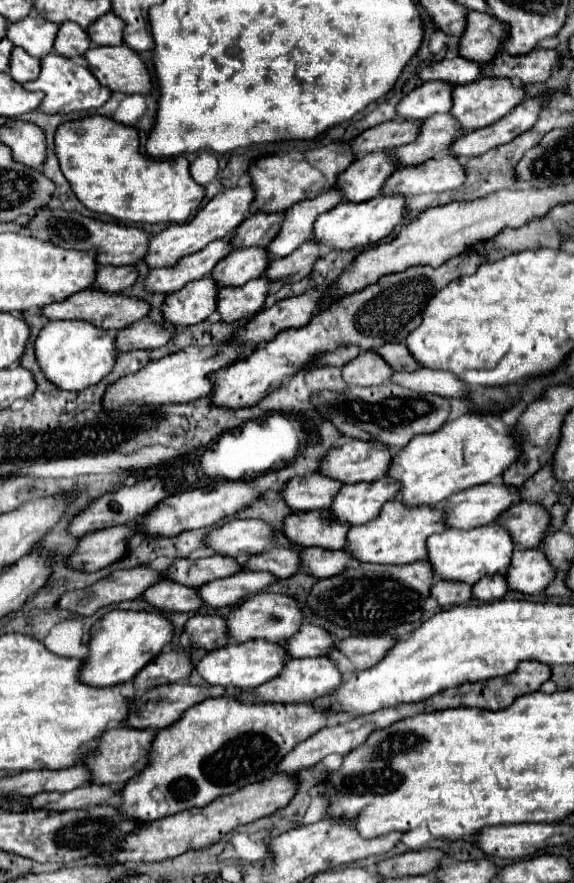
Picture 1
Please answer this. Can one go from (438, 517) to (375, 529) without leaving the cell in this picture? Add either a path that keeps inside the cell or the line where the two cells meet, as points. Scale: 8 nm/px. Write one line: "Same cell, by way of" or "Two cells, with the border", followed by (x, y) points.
Same cell, by way of (401, 529)

